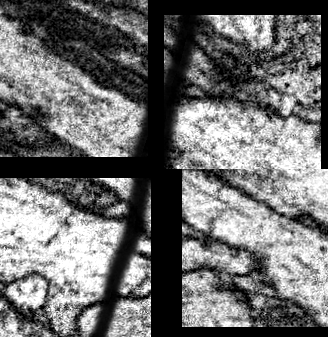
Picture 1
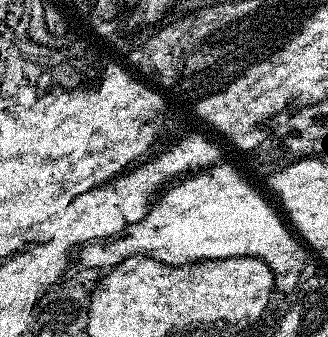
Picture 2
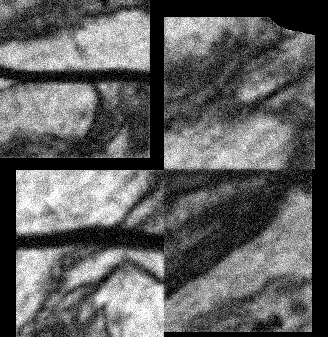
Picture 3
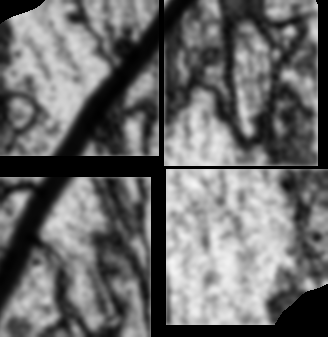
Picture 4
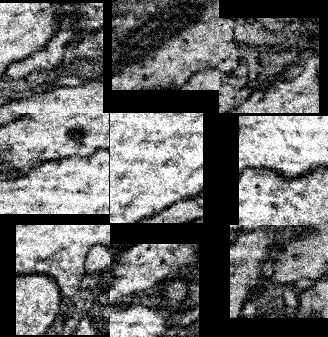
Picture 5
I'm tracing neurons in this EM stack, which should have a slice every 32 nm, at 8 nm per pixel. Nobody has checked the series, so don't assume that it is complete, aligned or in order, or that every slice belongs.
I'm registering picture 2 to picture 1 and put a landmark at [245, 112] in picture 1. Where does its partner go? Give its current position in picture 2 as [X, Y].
[64, 106]

